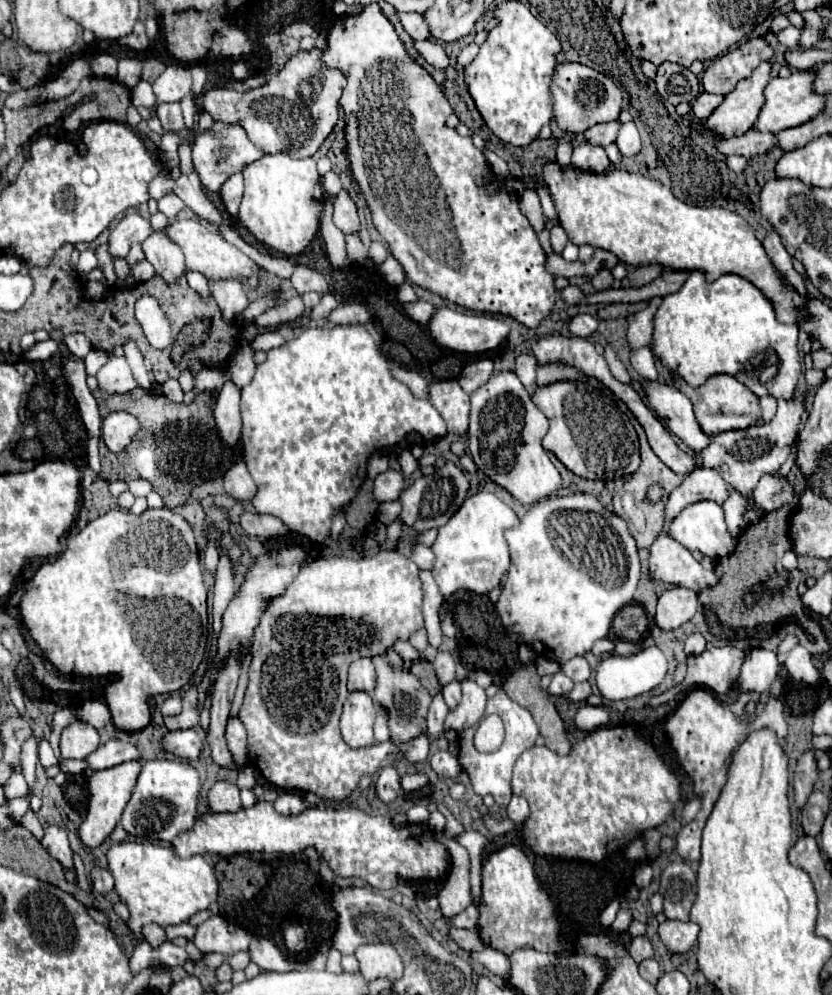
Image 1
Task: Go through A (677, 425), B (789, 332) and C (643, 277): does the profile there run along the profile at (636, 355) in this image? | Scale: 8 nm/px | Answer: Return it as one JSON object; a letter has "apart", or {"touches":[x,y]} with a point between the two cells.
{"A":{"touches":[649,379]},"B":{"touches":[652,351]},"C":"apart"}

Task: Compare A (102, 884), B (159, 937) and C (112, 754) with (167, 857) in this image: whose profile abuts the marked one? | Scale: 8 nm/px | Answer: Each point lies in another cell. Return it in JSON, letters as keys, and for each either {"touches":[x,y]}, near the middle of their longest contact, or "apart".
{"A":{"touches":[112,877]},"B":{"touches":[148,923]},"C":"apart"}

